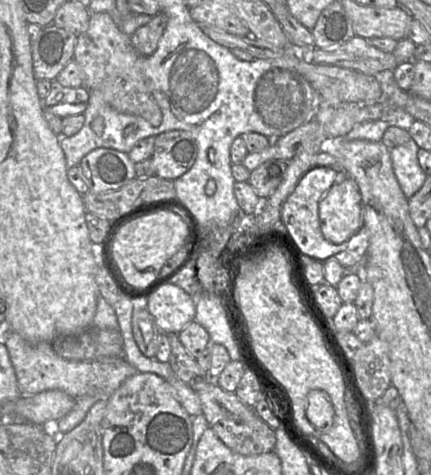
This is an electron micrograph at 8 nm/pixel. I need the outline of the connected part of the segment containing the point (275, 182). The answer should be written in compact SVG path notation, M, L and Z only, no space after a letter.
M271 159L251 171L248 183L259 197L269 197L284 178L288 160Z

